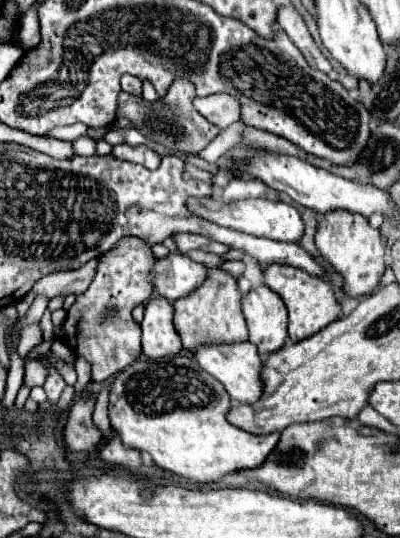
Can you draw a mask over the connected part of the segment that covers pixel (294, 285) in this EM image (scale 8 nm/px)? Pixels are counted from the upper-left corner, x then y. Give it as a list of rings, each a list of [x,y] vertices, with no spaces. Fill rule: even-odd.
[[[285,264],[267,266],[263,270],[263,284],[269,286],[273,292],[277,292],[281,296],[281,300],[285,302],[285,306],[287,306],[291,342],[299,342],[299,340],[305,340],[305,338],[317,334],[327,324],[331,324],[341,312],[341,306],[335,298],[335,292],[331,292],[331,286],[323,278],[309,276],[301,268],[285,266]]]

